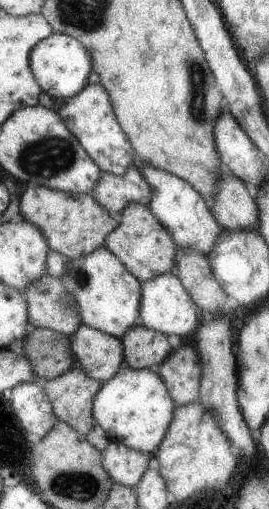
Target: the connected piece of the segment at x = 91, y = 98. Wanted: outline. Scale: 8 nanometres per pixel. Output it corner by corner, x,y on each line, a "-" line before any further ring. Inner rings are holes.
100,83
87,84
85,89
75,94
75,97
57,99
55,103
59,103
59,109
56,111
63,119
63,123
67,125
67,129
71,131
73,137
77,138
89,158
99,166
102,172
122,176
129,167
133,166
135,150
117,121
107,90

